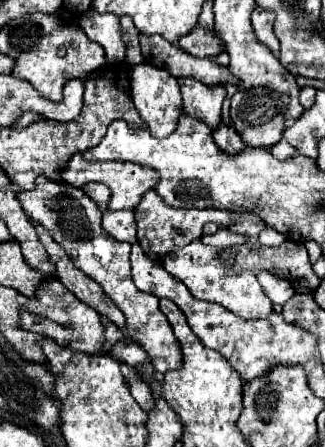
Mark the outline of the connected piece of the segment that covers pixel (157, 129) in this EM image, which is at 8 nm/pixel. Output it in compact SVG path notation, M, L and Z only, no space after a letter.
M140 63L132 71L132 101L148 127L152 137L166 137L176 129L182 113L182 95L174 75L152 63Z

